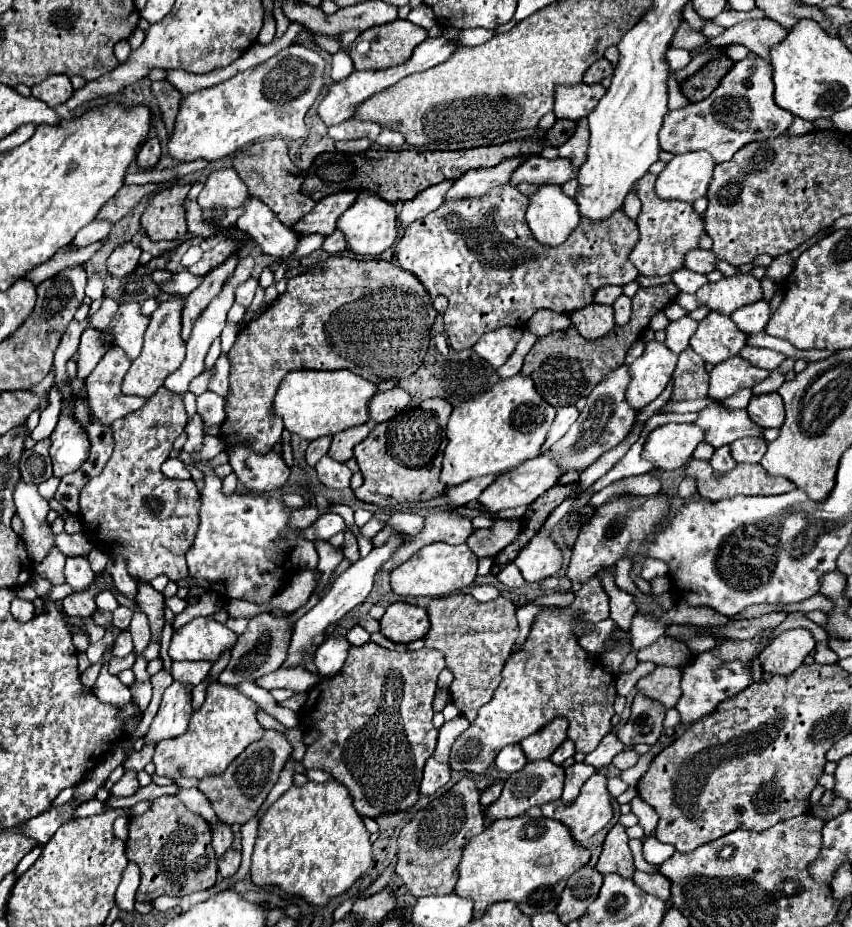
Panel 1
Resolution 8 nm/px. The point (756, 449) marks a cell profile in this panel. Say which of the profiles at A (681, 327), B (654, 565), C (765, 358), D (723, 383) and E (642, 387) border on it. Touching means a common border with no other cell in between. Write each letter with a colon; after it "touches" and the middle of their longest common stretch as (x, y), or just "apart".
A: apart
B: apart
C: apart
D: apart
E: apart

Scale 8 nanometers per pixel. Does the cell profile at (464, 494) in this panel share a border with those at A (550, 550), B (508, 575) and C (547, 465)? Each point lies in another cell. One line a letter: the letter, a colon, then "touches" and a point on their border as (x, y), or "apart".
A: apart
B: apart
C: touches (487, 487)

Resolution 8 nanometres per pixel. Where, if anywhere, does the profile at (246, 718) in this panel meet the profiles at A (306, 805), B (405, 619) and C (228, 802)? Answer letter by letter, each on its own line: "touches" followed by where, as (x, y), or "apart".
A: apart
B: apart
C: touches (234, 758)

